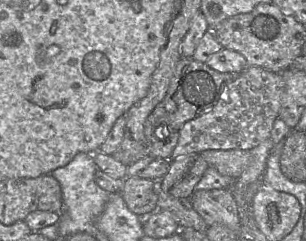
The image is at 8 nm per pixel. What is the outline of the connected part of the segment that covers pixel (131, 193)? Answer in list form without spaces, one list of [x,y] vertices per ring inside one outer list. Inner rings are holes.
[[[126,177],[121,195],[133,213],[146,218],[157,210],[158,181],[138,177]]]

